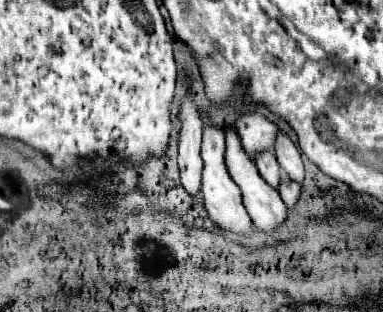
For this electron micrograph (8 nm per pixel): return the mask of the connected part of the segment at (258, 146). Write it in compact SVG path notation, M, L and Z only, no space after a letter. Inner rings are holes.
M259 112L241 114L235 122L235 128L237 128L237 134L241 138L245 152L255 154L265 148L273 150L273 144L277 138L277 126L263 114Z

